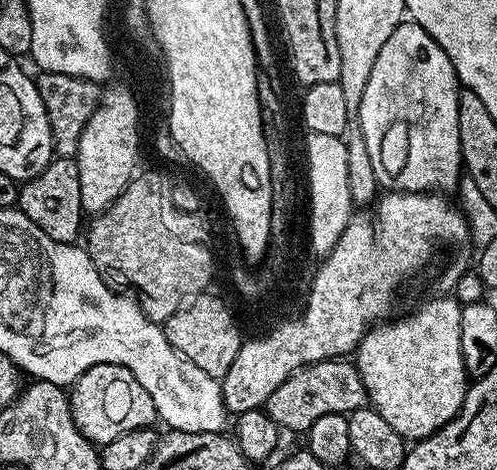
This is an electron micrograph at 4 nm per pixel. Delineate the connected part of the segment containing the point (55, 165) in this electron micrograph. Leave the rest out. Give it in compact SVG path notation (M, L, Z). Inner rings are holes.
M52 157L45 172L20 185L17 209L29 216L29 220L33 220L33 224L37 224L37 228L41 228L45 236L58 242L74 243L78 239L75 237L78 234L80 237L85 226L85 215L81 208L81 176L78 161L75 158Z

